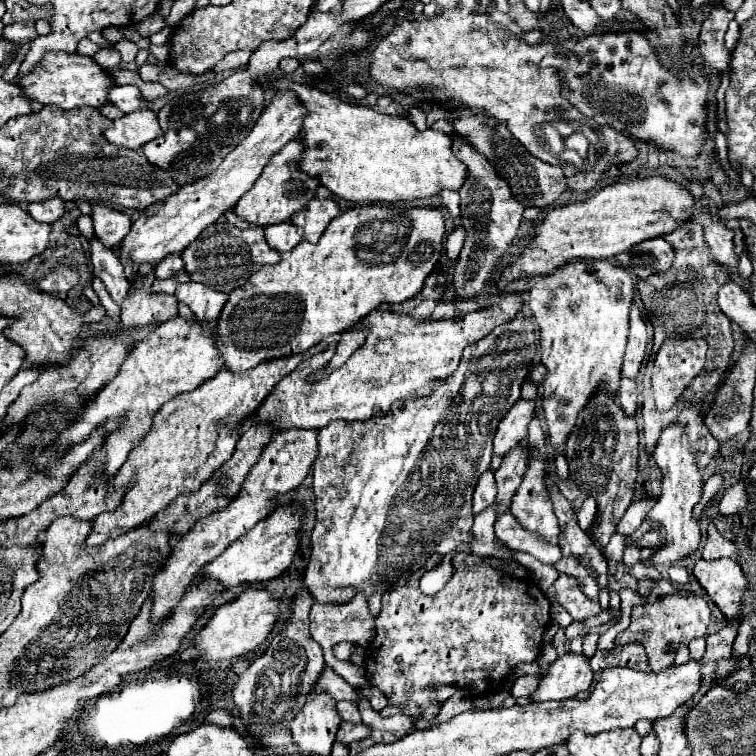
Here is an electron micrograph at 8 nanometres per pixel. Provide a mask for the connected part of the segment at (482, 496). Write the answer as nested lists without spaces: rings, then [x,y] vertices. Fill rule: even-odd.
[[[488,470],[482,474],[482,478],[476,484],[474,490],[474,502],[472,502],[472,512],[474,516],[480,514],[484,508],[488,508],[494,502],[494,494],[496,494],[496,486],[494,486],[494,474]]]

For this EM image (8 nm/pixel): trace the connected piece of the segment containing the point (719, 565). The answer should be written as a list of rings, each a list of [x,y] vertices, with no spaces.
[[[700,558],[694,564],[694,576],[726,618],[738,614],[740,600],[746,594],[746,576],[736,560],[720,558],[706,562]]]

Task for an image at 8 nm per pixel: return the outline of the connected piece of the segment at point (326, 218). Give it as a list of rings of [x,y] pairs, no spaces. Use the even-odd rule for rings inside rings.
[[[314,196],[304,210],[292,216],[292,224],[304,228],[304,240],[316,244],[320,236],[324,234],[326,226],[332,218],[336,218],[340,212],[338,202],[332,198],[318,198]]]

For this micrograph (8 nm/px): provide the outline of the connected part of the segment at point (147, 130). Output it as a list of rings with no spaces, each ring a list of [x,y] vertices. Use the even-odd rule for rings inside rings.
[[[142,106],[140,110],[124,114],[122,118],[114,120],[114,124],[102,134],[114,146],[140,150],[146,142],[162,136],[162,128],[158,126],[156,114]]]

